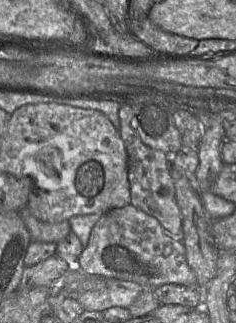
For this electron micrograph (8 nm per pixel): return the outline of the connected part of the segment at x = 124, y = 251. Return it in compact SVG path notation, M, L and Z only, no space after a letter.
M132 204L102 214L91 230L87 246L77 258L76 268L88 275L136 282L145 289L171 283L197 286L182 241L167 233L155 217Z

